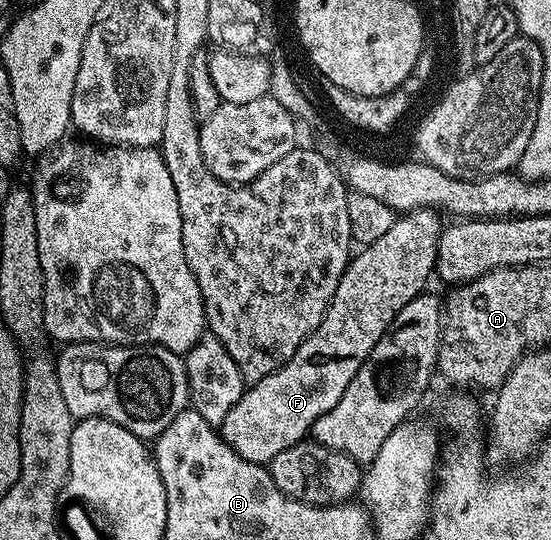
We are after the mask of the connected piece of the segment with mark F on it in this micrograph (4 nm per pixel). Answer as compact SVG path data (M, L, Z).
M412 209L409 213L395 216L392 227L388 227L388 231L384 231L384 235L380 235L380 239L376 239L371 245L359 248L351 256L350 264L346 266L344 275L332 295L330 306L326 309L326 314L320 323L320 327L316 327L316 331L312 331L312 335L308 335L308 339L304 339L304 343L300 343L296 355L292 355L292 359L288 359L286 365L279 367L272 375L253 382L246 392L242 394L240 403L236 403L236 407L232 407L232 411L228 411L228 416L225 417L224 423L220 426L220 432L222 440L226 442L228 447L232 447L232 451L236 451L236 455L240 455L257 465L266 465L273 457L280 455L280 451L284 451L296 443L307 440L309 431L316 423L316 419L320 419L320 415L324 415L324 411L332 411L332 407L336 407L336 403L340 403L340 395L344 395L345 389L348 388L348 383L352 383L352 379L356 379L356 371L360 371L360 367L372 355L376 343L380 343L382 336L392 328L396 315L400 315L400 311L404 311L406 304L427 288L426 280L429 277L433 278L435 276L438 264L438 244L442 238L442 230L444 228L444 221L441 221L441 219L443 220L435 210Z

